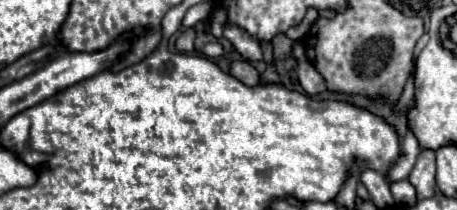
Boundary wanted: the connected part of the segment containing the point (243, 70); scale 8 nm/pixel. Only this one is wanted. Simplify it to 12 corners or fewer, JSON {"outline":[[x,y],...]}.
{"outline":[[232,62],[230,72],[246,86],[258,86],[260,74],[250,62]]}

